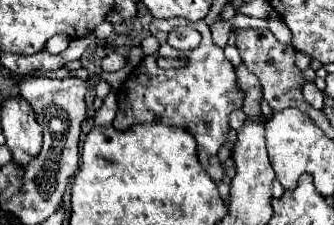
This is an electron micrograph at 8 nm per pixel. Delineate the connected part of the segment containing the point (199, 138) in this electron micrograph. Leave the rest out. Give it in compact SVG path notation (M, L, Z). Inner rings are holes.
M181 17L171 19L171 21L153 19L149 31L153 37L159 39L161 47L157 53L147 55L131 71L127 81L117 89L117 115L113 119L113 127L117 131L125 131L137 123L165 123L165 125L175 125L175 127L185 129L197 141L199 161L203 163L203 167L207 169L211 179L215 183L221 183L225 177L225 169L223 169L217 153L223 147L223 143L227 141L231 111L241 109L243 99L245 99L245 93L237 85L235 67L231 65L231 61L225 59L223 49L211 41L211 31L205 21L183 21ZM175 25L195 27L203 35L201 45L187 53L169 47L165 43L165 39L167 39L167 33L171 31L171 27L175 27ZM157 57L175 57L175 59L185 57L187 63L179 69L161 69L155 63Z

